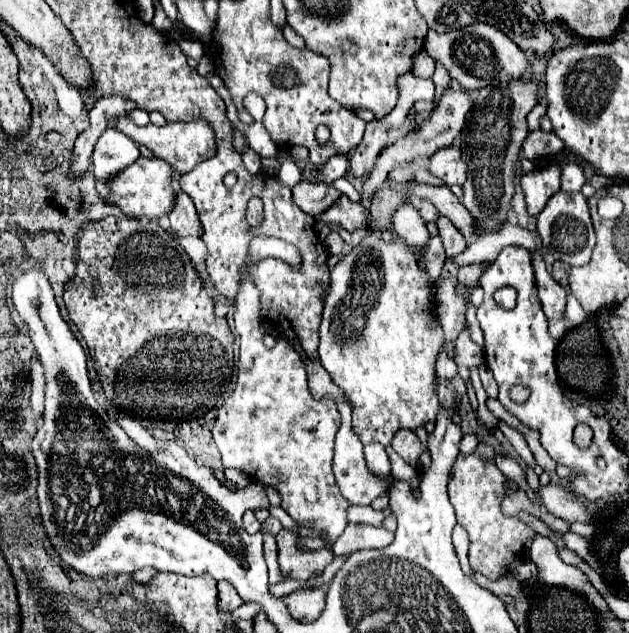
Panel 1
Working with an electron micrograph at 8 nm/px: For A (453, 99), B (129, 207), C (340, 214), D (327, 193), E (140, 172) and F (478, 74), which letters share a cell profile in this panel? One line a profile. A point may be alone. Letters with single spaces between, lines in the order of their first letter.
A
B E
C
D
F

